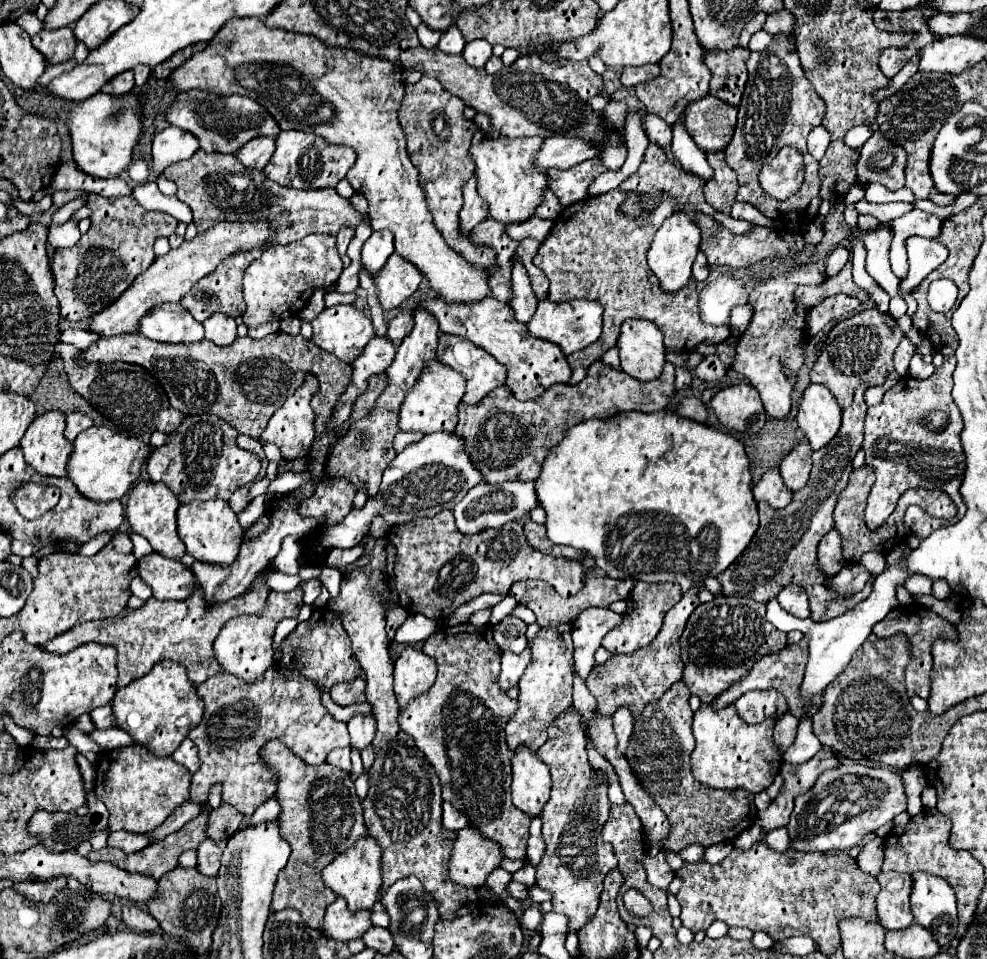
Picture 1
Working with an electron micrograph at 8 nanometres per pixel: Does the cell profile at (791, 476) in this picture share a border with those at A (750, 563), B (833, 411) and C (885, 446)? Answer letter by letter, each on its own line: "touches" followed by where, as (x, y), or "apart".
A: touches (809, 474)
B: touches (810, 444)
C: apart

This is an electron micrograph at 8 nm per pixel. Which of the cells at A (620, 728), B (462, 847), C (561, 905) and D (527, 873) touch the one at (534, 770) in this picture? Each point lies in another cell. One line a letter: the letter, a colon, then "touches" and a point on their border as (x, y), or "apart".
A: apart
B: apart
C: touches (550, 778)
D: apart

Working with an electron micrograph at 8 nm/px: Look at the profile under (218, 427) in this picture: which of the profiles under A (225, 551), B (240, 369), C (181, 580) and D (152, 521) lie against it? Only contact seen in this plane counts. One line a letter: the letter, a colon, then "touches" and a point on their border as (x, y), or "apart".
A: touches (205, 500)
B: touches (215, 415)
C: apart
D: touches (167, 487)

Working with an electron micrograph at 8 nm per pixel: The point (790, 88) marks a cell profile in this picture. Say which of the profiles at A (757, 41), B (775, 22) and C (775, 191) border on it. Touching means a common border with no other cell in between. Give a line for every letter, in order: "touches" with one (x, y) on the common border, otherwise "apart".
A: touches (763, 48)
B: touches (781, 32)
C: touches (770, 161)

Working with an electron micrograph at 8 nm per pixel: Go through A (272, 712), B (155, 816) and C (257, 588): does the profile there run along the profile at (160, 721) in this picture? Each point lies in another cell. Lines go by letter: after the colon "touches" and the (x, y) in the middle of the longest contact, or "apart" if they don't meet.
A: touches (203, 712)
B: touches (151, 751)
C: touches (154, 665)

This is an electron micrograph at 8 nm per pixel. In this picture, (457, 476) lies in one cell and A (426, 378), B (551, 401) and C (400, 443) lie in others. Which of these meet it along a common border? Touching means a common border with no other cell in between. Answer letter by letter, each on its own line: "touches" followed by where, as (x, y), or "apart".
A: touches (440, 431)
B: touches (469, 455)
C: touches (409, 444)

